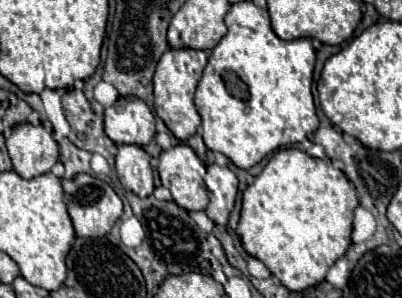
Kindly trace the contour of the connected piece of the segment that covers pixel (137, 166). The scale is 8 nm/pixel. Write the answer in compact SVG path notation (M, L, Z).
M119 145L115 169L121 185L137 197L149 197L155 189L149 155L139 145Z

